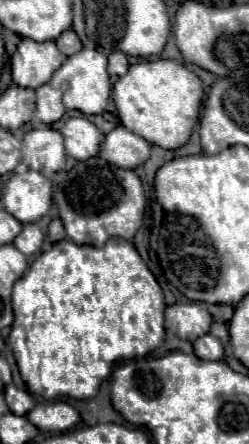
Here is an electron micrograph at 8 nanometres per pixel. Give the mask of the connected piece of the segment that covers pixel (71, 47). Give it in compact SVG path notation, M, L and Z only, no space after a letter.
M72 29L64 31L64 33L56 39L56 45L60 47L60 51L62 51L64 55L74 55L76 51L82 49L82 43L80 43L78 35L76 35Z

